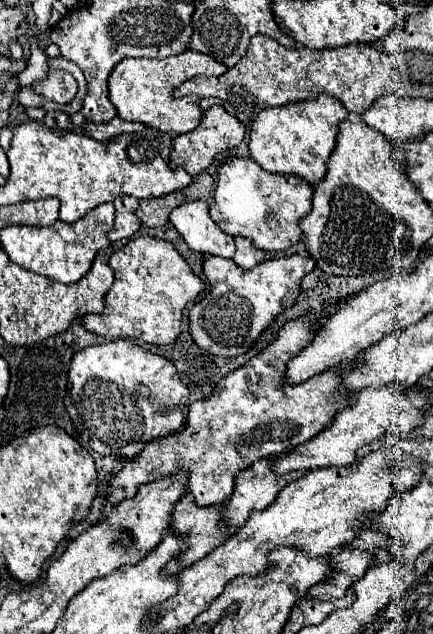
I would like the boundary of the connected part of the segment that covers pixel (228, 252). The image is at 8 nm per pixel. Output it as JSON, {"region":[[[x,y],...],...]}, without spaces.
{"region":[[[195,200],[183,204],[181,208],[175,208],[169,220],[193,252],[233,258],[233,236],[227,236],[219,226],[215,226],[209,216],[209,204],[205,200]]]}

